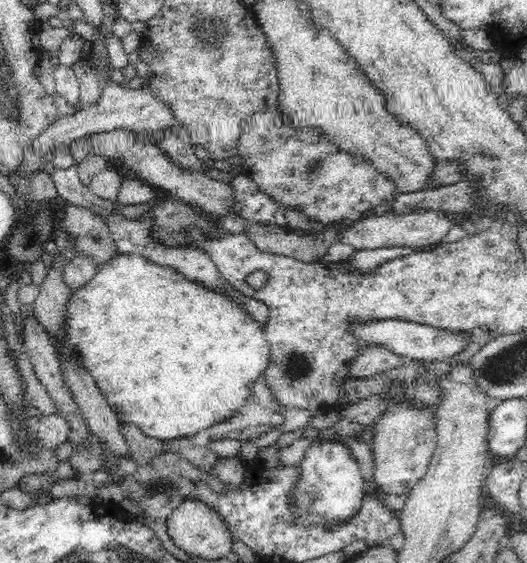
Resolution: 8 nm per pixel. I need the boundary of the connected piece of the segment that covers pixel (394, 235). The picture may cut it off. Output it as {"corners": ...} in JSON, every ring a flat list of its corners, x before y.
{"corners":[[419,209,419,211,407,211,407,213,385,212,379,216,367,216,357,223,343,228,338,234,338,241,351,245,356,250,379,249,380,247,432,247,433,243,439,243,451,227,453,221,443,211,434,209]]}

